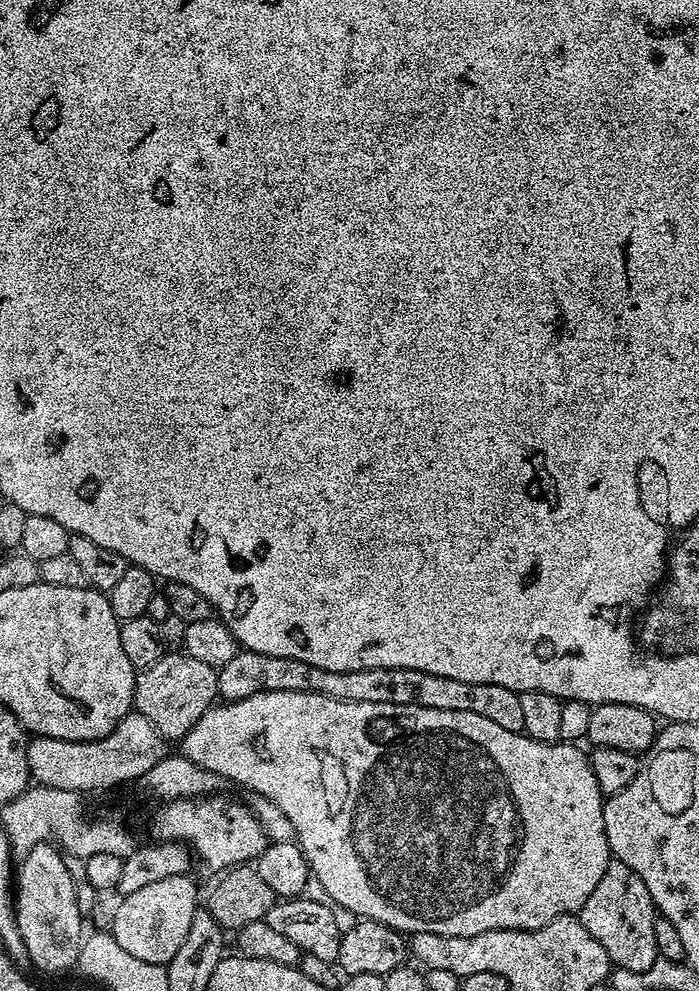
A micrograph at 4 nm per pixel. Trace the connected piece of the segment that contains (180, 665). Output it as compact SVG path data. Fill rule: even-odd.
M169 651L154 666L139 669L136 673L135 711L152 723L152 730L165 741L179 742L206 714L208 708L217 703L216 690L217 669L198 662L198 658L185 656L183 651ZM173 740L173 741L172 741Z

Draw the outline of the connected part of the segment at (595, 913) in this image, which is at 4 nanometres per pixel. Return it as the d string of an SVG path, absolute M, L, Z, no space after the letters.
M609 859L602 882L594 886L594 894L590 894L580 907L578 919L586 926L590 938L606 950L609 961L616 968L645 972L654 966L660 955L658 942L654 942L654 922L658 919L656 903L650 898L650 890L646 890L646 882L618 859Z

